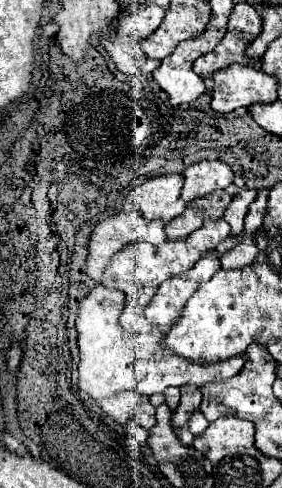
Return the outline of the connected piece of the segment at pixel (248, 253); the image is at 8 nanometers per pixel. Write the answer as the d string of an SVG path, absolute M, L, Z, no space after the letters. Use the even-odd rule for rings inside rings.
M245 236L233 250L229 250L229 252L225 252L225 254L221 256L221 264L223 264L223 268L229 268L229 266L225 266L225 264L233 264L231 268L241 268L241 266L251 264L251 262L255 260L255 256L257 256L255 240L253 240L251 236Z

